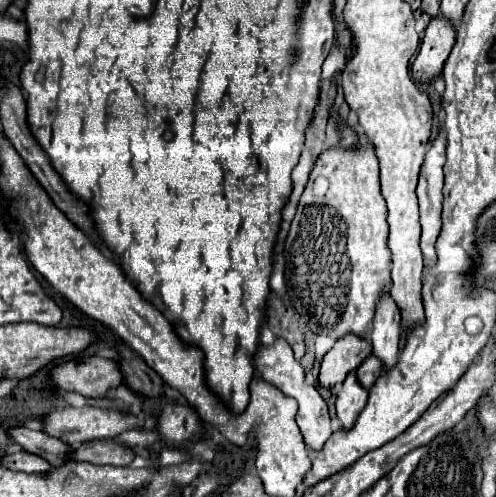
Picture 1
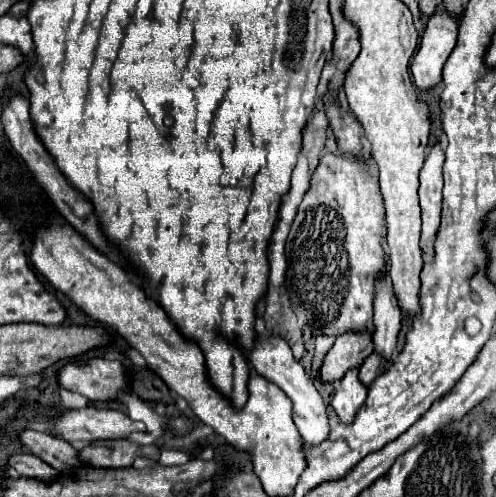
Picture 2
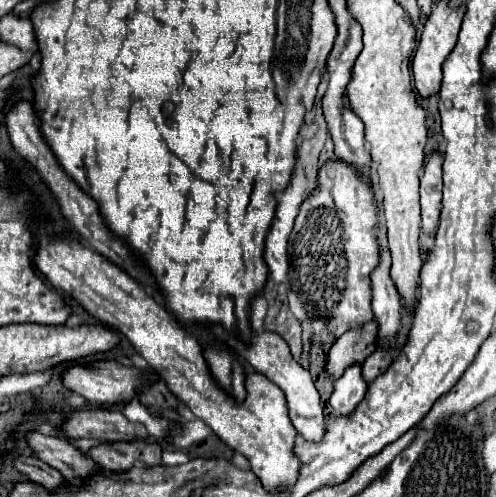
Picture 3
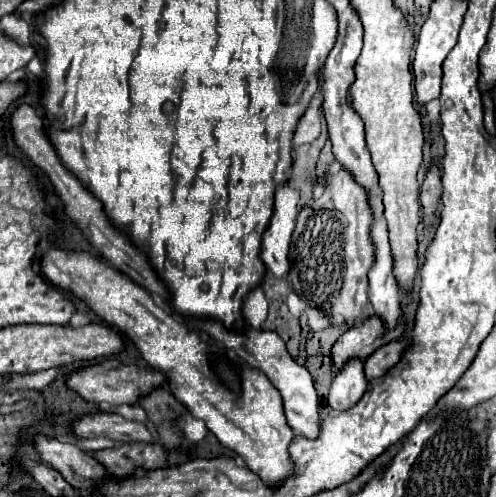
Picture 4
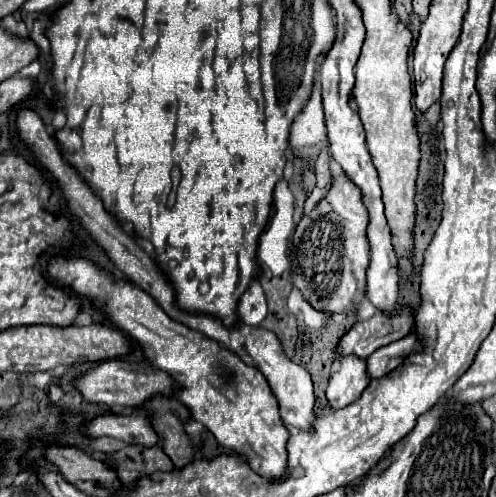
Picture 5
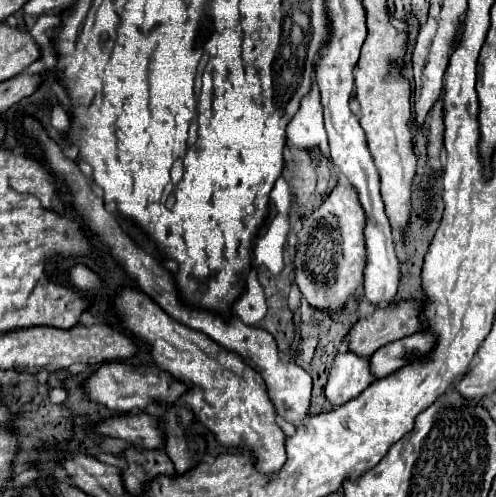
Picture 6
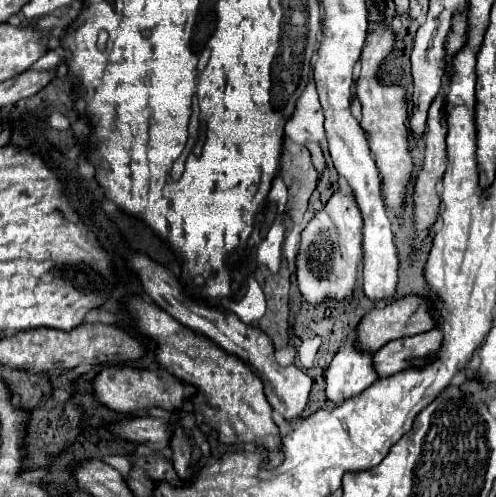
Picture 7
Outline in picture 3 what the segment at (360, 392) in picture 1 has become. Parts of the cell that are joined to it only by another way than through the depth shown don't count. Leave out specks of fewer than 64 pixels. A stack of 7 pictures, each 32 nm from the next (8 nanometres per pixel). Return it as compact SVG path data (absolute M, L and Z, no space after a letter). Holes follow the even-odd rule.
M354 364L348 368L336 382L334 382L334 392L330 396L330 406L338 416L350 416L356 406L364 400L366 396L366 382L360 376L360 364Z

